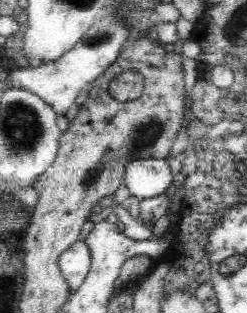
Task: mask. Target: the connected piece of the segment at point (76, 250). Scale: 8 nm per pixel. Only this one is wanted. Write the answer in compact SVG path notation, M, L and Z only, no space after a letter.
M78 239L60 256L60 272L65 278L69 297L79 289L79 286L85 281L92 263L91 251L85 241Z

